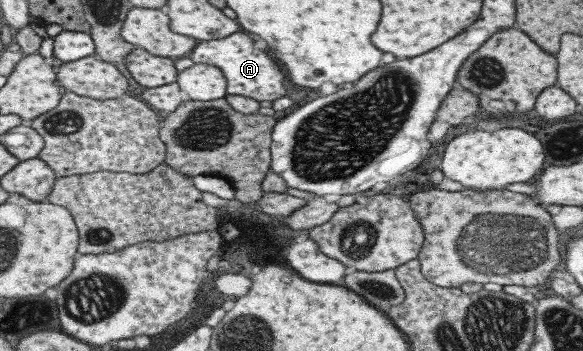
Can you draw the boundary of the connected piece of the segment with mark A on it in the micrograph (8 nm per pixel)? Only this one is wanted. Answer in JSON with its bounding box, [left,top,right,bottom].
[187,31,288,101]

